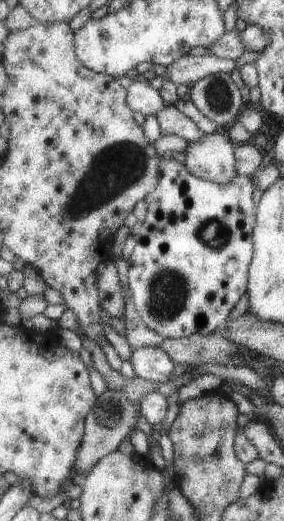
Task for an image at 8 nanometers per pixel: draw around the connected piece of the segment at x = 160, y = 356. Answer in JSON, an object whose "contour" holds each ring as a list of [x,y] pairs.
{"contour":[[[159,346],[135,348],[128,360],[133,366],[136,377],[157,383],[168,381],[175,367],[171,356]]]}

